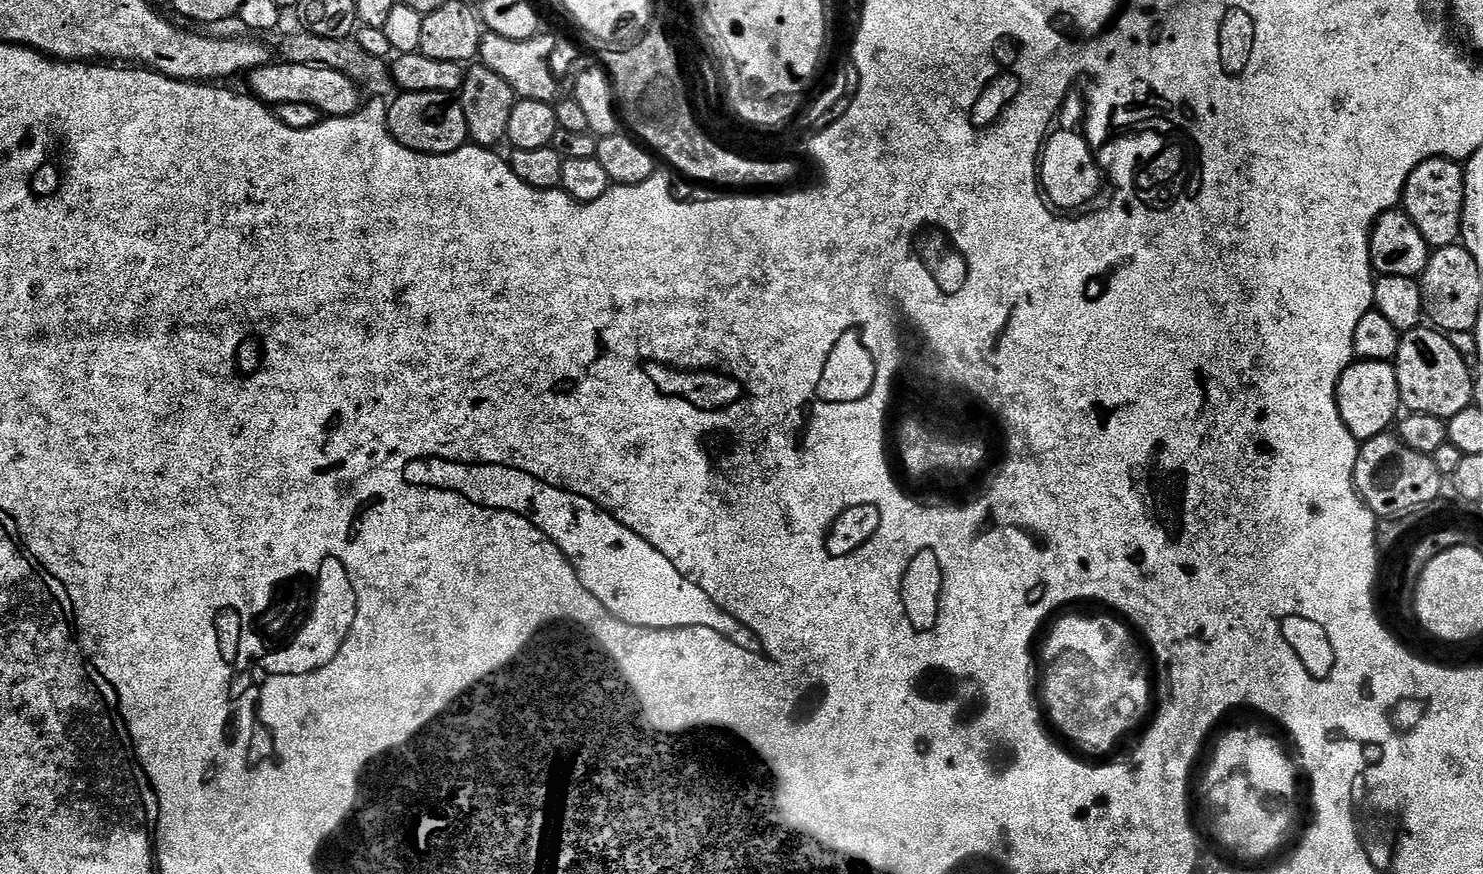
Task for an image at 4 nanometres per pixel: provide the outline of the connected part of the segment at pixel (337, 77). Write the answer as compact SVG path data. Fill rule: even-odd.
M269 62L263 64L261 68L247 73L246 80L252 89L251 95L255 99L263 102L268 106L279 106L281 104L305 104L306 106L314 106L325 117L333 116L352 116L355 112L360 111L362 107L361 89L346 74L342 74L338 70L330 70L329 68L317 68L314 64L290 64L287 62Z

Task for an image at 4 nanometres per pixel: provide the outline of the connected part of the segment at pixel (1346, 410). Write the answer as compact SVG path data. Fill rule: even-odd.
M1356 360L1349 364L1336 387L1336 401L1338 414L1342 414L1342 422L1346 422L1346 430L1350 430L1357 442L1385 435L1391 429L1388 427L1397 423L1396 411L1402 408L1395 367L1386 360Z

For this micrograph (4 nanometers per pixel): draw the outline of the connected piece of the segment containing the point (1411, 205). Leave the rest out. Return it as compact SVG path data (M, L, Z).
M1427 160L1412 171L1404 187L1403 211L1418 226L1429 249L1445 248L1460 240L1464 209L1464 170L1455 160Z

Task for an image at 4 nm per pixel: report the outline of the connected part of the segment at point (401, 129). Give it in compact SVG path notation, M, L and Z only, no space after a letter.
M400 92L388 104L388 129L393 138L402 146L431 156L457 152L458 149L469 143L466 114L462 114L459 99L446 92Z

